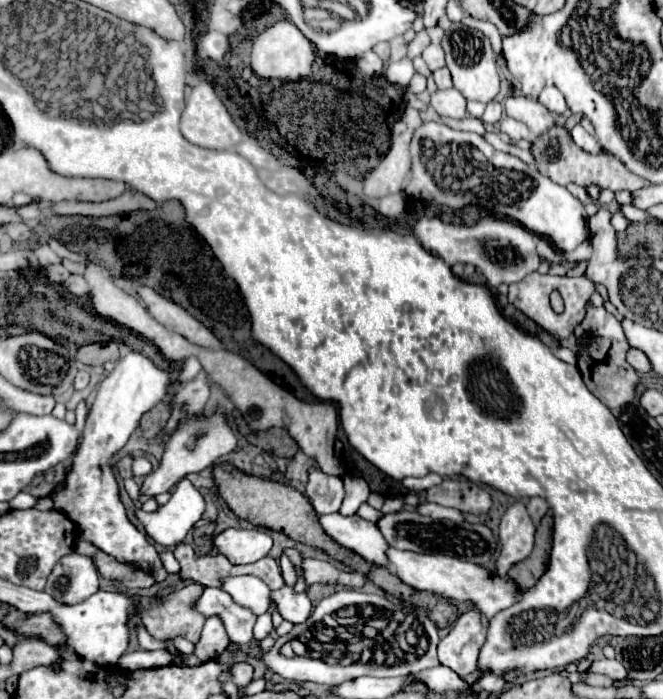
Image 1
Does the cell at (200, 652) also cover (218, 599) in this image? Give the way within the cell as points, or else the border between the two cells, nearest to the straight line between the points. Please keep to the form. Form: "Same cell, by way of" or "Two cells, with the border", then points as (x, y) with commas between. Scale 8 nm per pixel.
Two cells, with the border (206, 618), (214, 616), (219, 617), (219, 619), (221, 619), (221, 621), (223, 622), (223, 625), (225, 626), (225, 631), (229, 636), (230, 642)

